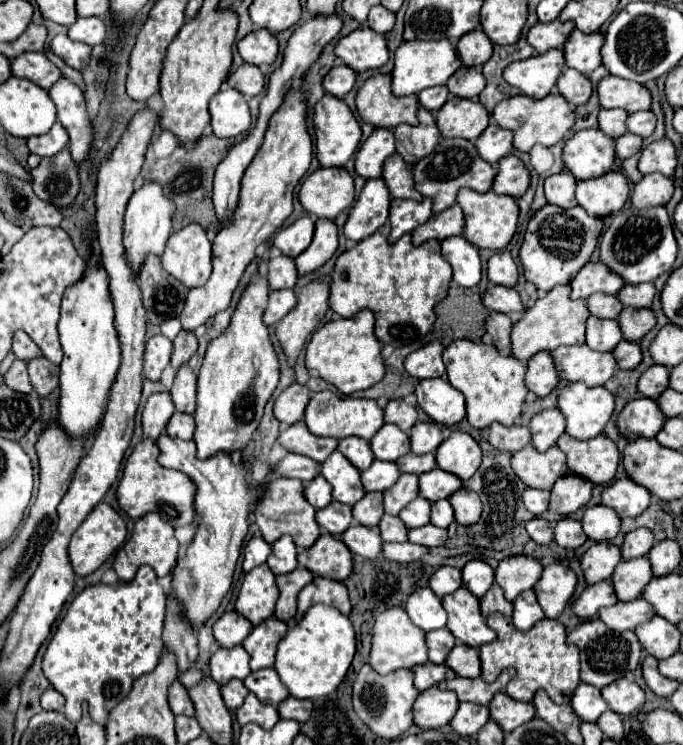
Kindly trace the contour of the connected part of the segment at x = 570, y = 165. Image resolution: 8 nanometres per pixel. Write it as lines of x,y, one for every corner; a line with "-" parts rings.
584,129
570,137
562,151
564,167
578,179
600,177
614,163
614,139
600,129

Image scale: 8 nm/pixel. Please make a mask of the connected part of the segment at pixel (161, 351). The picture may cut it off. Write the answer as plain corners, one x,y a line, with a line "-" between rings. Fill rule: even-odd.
154,335
146,341
144,351
144,377
150,381
158,381
166,365
170,363
172,341
164,335

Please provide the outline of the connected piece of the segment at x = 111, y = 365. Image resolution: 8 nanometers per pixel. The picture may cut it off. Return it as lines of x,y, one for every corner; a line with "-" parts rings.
94,255
86,261
84,277
64,291
58,331
64,349
60,365
58,421
72,437
88,437
96,433
98,423
102,421
106,395
120,367
120,341
114,327
114,303
108,289
108,273

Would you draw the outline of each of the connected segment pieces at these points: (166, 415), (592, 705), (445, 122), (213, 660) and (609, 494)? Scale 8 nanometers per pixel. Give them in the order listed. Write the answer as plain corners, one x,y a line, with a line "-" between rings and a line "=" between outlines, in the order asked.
168,391
150,395
144,405
144,413
142,413
144,433
150,439
158,439
160,433
166,429
166,423
172,417
172,413
174,413
174,403
=
580,683
570,699
570,705
574,709
574,713
580,717
580,721
596,721
606,709
608,705
604,703
600,689
588,685
588,683
=
450,97
436,113
436,125
442,137
462,137
474,141
488,127
488,111
476,99
=
232,647
232,649
218,649
210,657
210,675
218,685
226,685
230,679
244,681
250,673
250,655
244,647
=
624,477
608,485
602,495
602,505
612,507
622,519
624,517
638,517
650,505
650,495
644,487
632,483
632,479

